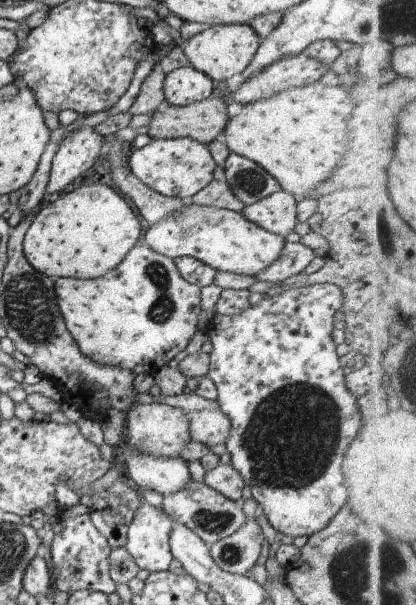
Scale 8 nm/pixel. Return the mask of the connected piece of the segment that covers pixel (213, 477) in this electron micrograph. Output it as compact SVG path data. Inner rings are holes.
M220 462L212 471L205 473L204 481L208 487L219 491L224 497L235 502L242 502L242 489L245 483L234 466Z

